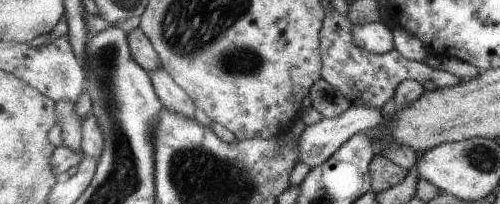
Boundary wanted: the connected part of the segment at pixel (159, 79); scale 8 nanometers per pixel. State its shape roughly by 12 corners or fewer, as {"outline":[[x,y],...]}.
{"outline":[[167,70],[149,72],[164,108],[195,118],[198,106]]}

